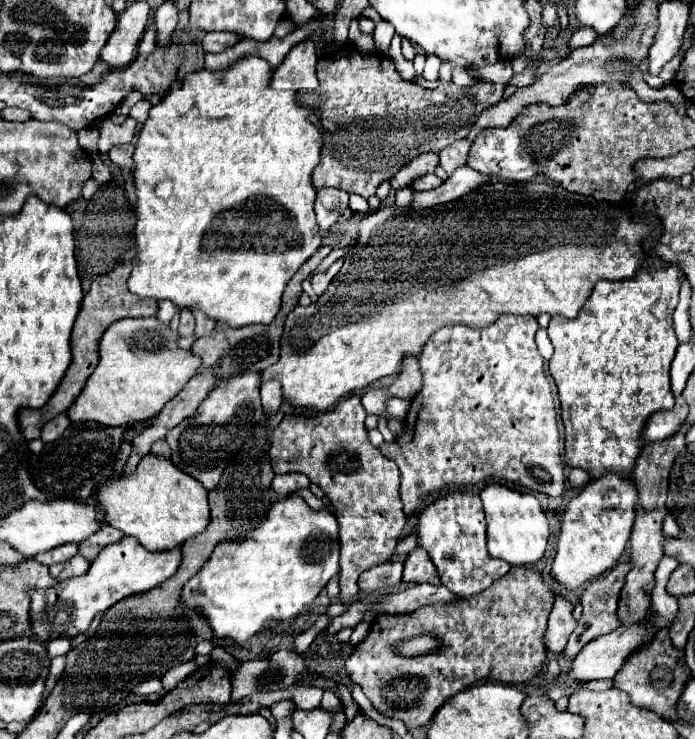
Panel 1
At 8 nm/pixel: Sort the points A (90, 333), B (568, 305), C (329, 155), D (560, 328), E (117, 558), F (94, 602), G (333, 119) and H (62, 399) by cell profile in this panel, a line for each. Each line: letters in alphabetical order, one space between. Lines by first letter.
A H
B
C G
D
E F

